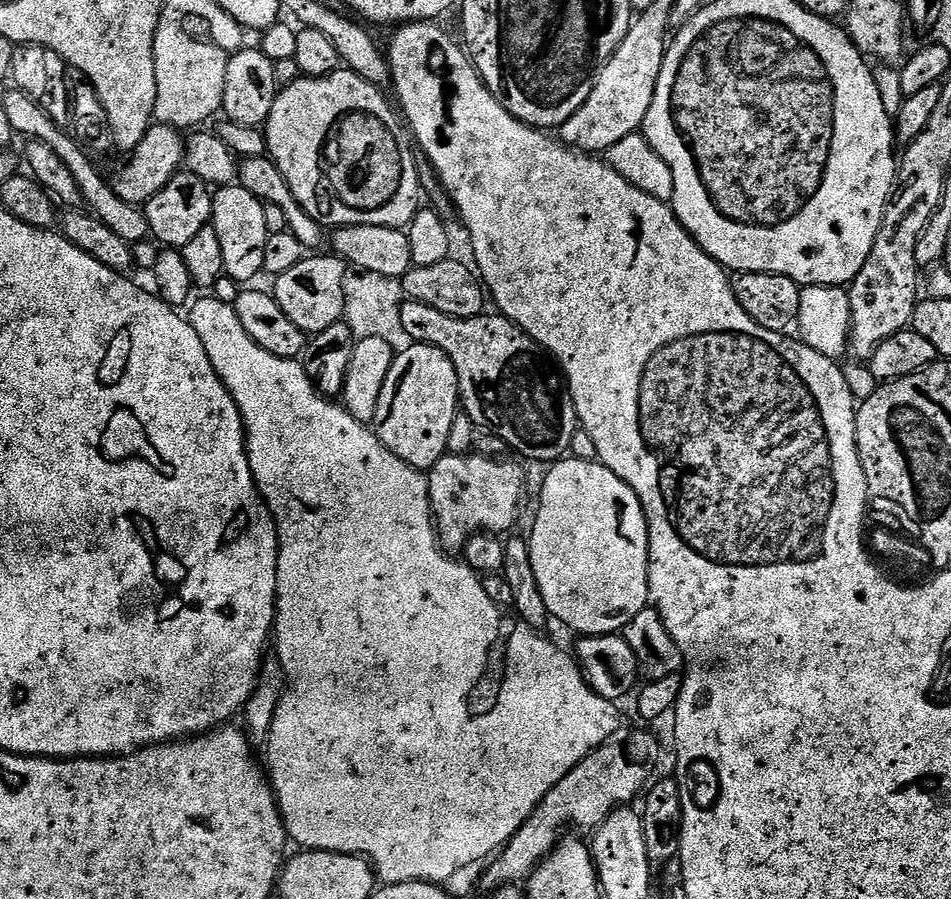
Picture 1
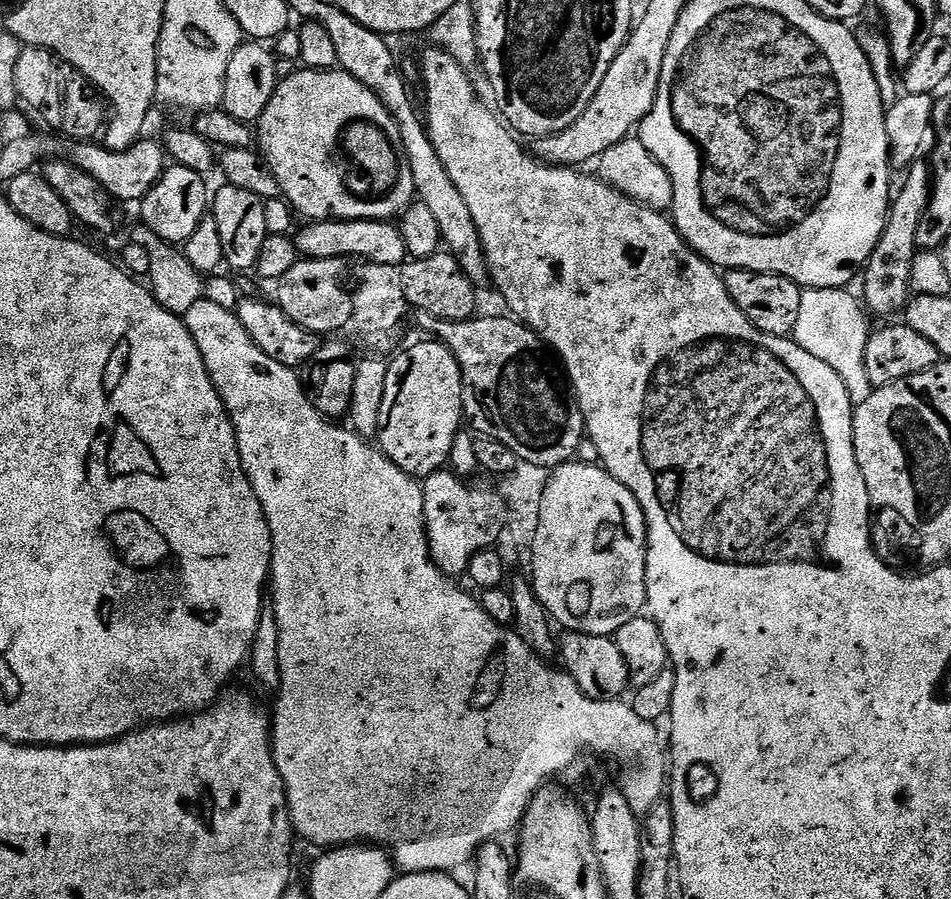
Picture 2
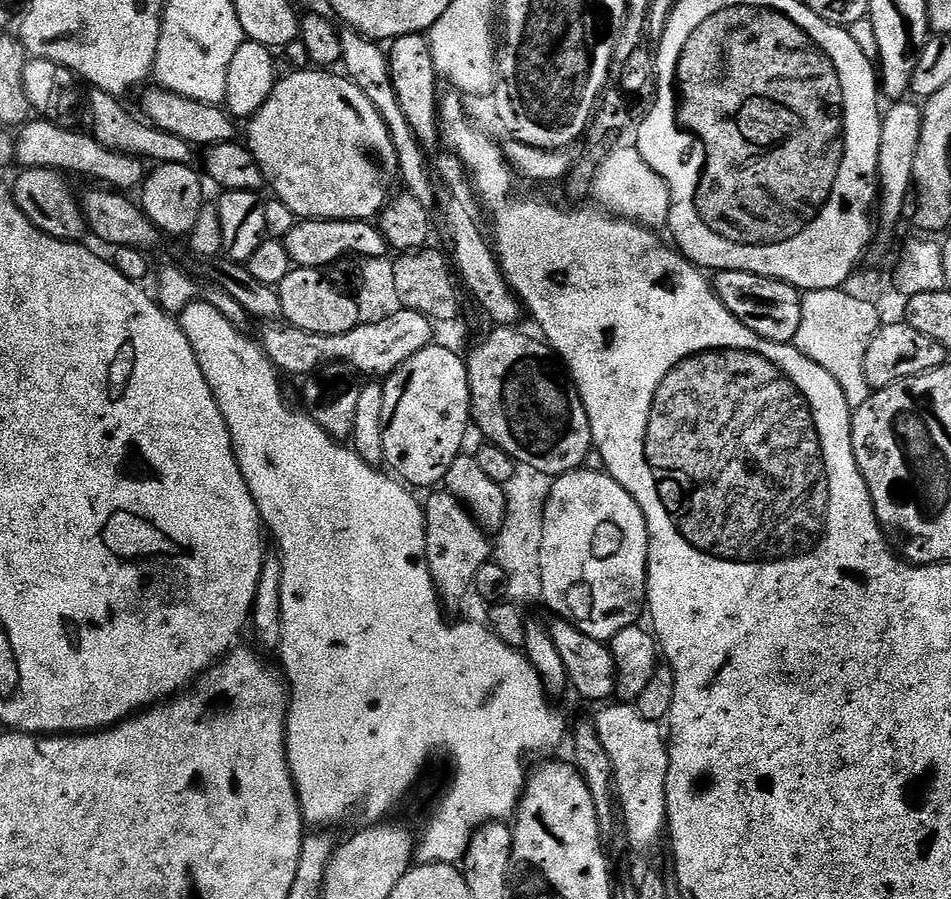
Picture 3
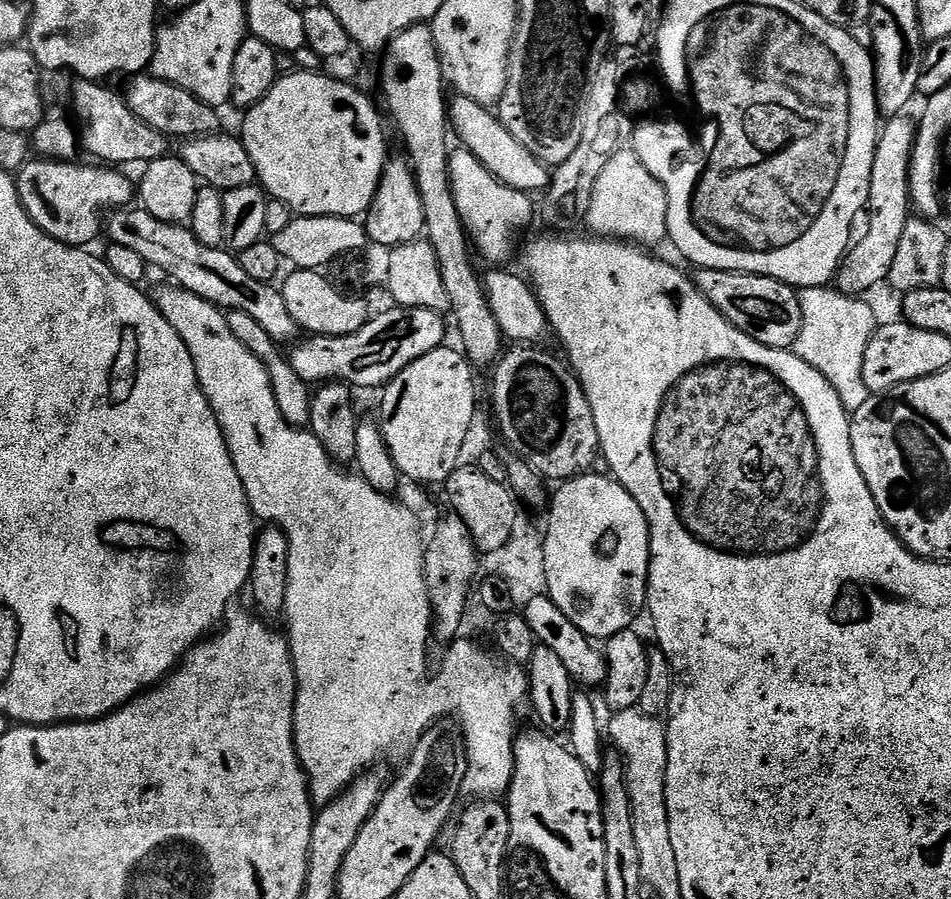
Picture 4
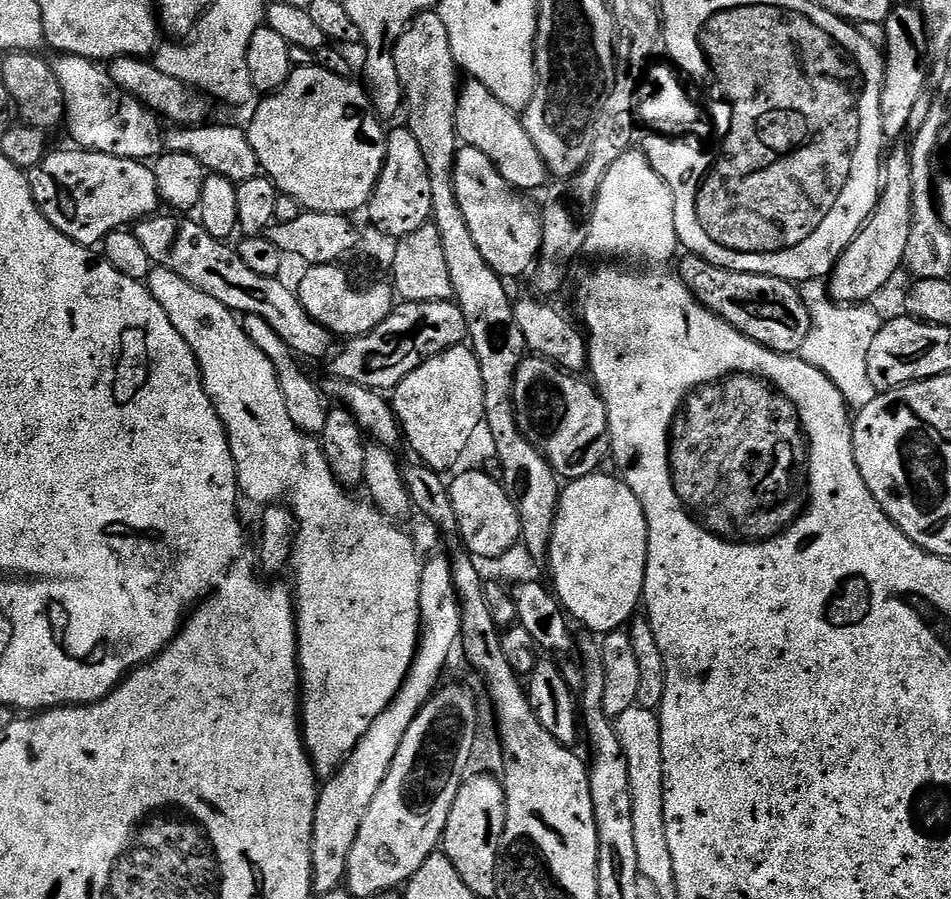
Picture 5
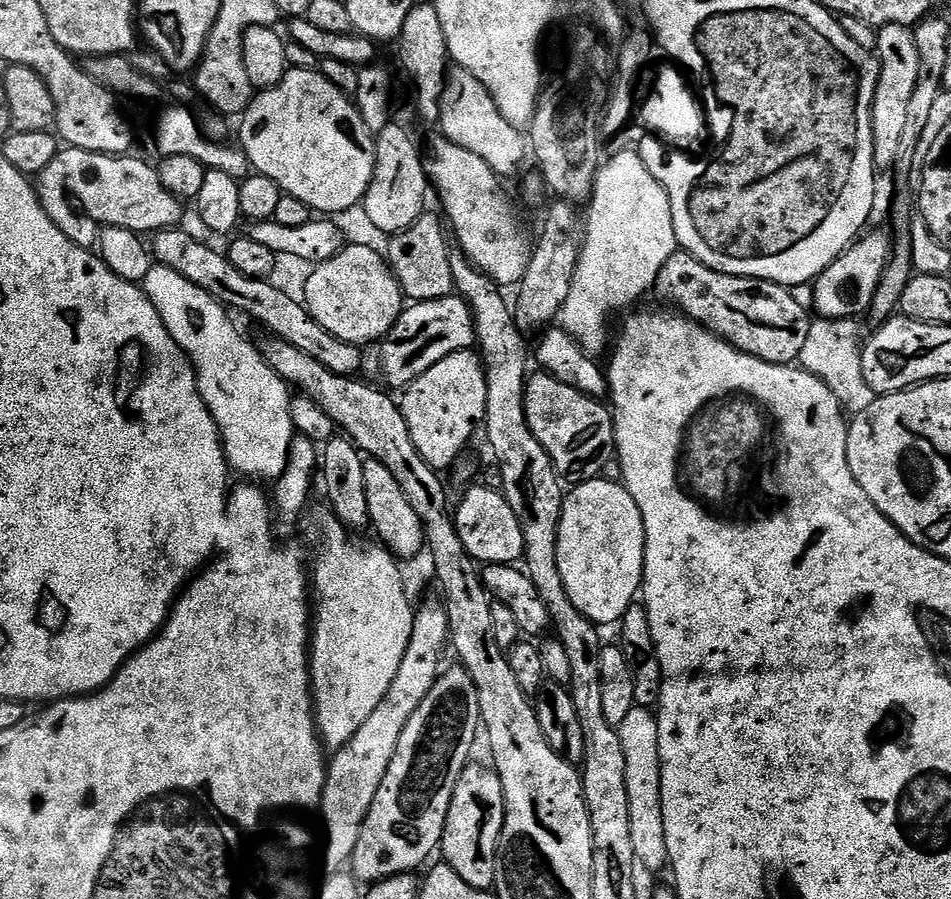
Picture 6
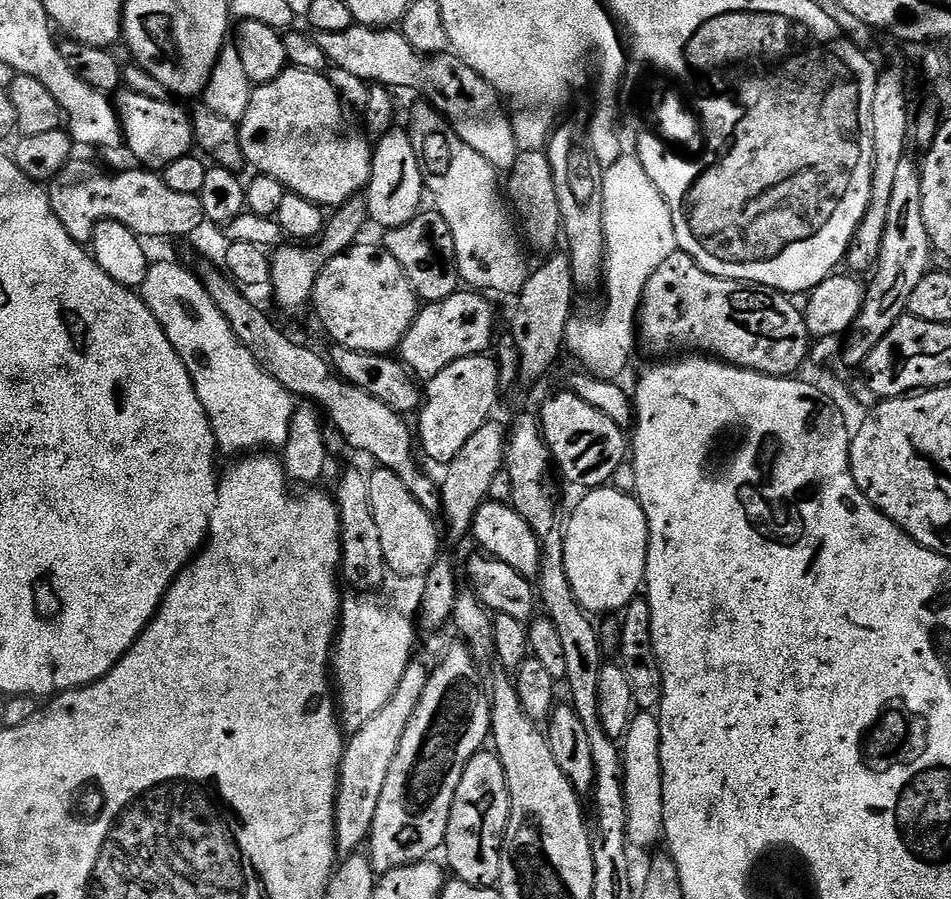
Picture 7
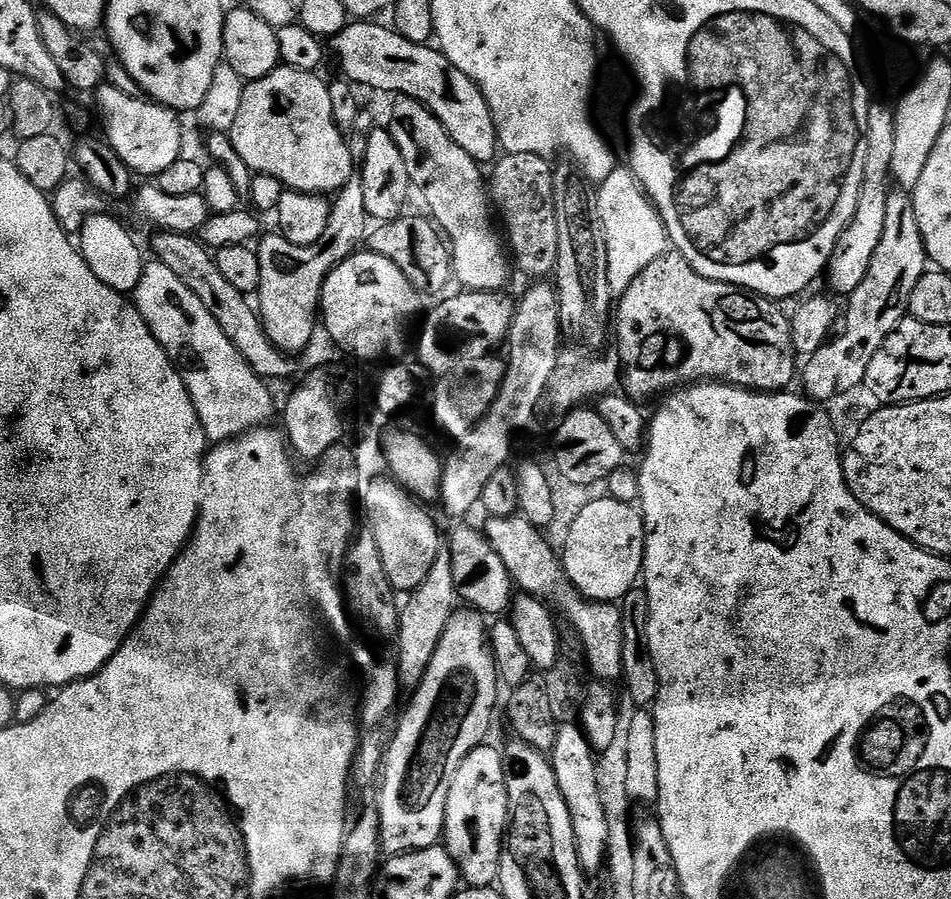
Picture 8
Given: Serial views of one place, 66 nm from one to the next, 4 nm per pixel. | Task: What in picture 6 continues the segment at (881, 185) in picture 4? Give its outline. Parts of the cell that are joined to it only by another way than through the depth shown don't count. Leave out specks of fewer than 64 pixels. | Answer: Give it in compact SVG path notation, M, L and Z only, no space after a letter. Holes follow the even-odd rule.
M887 230L869 231L857 239L830 267L816 277L814 287L813 311L821 319L846 320L867 313L871 307L878 282L881 281L884 269L891 260L894 240Z

